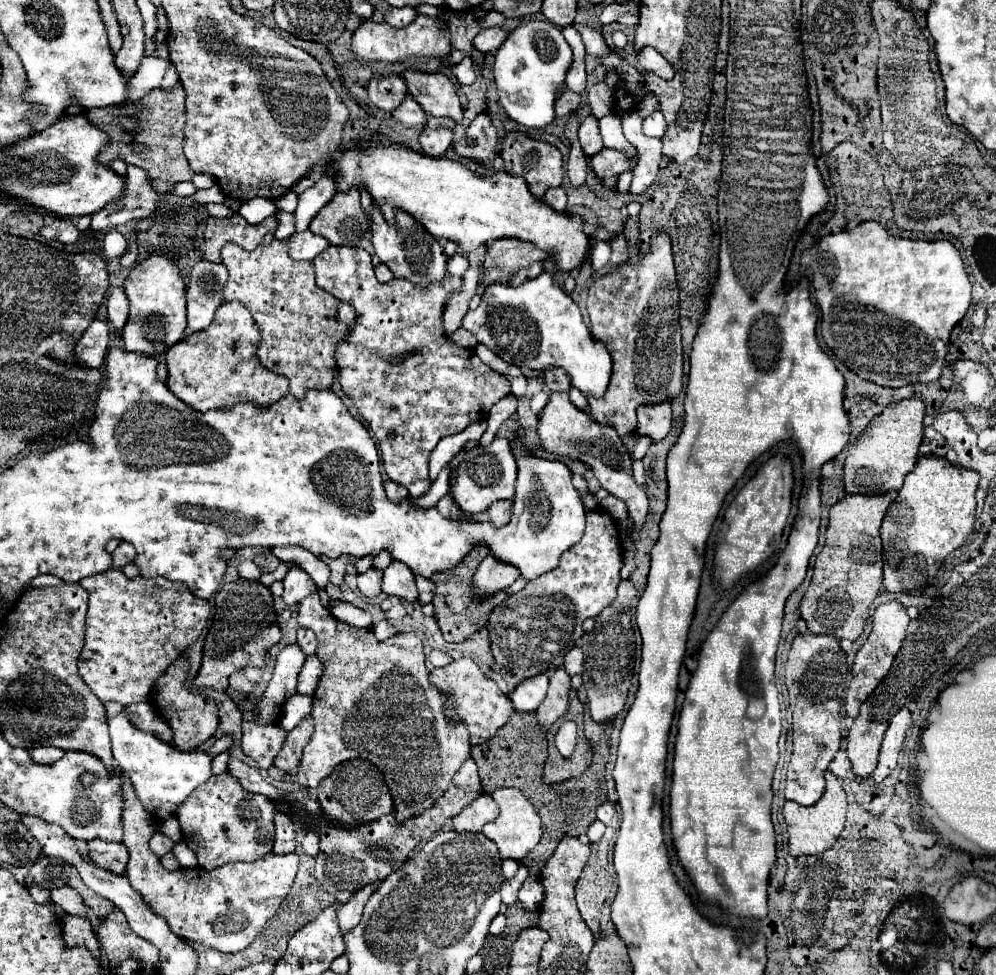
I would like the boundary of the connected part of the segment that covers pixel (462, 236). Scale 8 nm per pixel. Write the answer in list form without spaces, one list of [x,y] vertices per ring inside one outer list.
[[[371,134],[357,140],[355,148],[343,150],[341,160],[329,160],[323,164],[315,164],[309,170],[311,176],[325,176],[331,174],[337,180],[337,192],[349,192],[355,188],[365,188],[371,198],[379,204],[385,220],[395,226],[397,224],[397,212],[407,212],[413,216],[419,224],[425,226],[425,230],[445,242],[451,240],[461,246],[461,250],[473,252],[479,246],[485,246],[487,242],[499,240],[499,238],[519,238],[523,242],[533,242],[541,250],[549,252],[555,266],[559,266],[563,272],[571,272],[583,264],[589,252],[589,236],[585,232],[585,220],[579,214],[563,214],[553,210],[549,204],[541,202],[541,198],[535,198],[521,176],[513,176],[509,172],[493,172],[493,174],[477,174],[469,170],[463,162],[449,160],[449,158],[433,158],[421,152],[415,152],[407,148],[401,142],[393,142],[385,134]]]

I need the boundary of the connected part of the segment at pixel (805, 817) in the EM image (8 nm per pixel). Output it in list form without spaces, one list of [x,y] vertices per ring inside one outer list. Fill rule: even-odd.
[[[827,770],[825,772],[825,792],[821,800],[813,806],[799,806],[795,802],[785,802],[783,806],[783,816],[787,822],[787,832],[789,832],[789,854],[791,856],[819,856],[825,850],[833,846],[833,842],[841,836],[843,826],[845,826],[845,812],[847,812],[847,798],[841,782]]]

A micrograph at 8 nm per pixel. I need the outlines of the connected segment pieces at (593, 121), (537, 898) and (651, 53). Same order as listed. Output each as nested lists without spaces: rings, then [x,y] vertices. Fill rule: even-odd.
[[[587,116],[581,122],[581,126],[579,126],[579,144],[581,144],[581,150],[585,152],[587,158],[595,156],[603,148],[601,134],[599,134],[599,128],[597,128],[597,118]]]
[[[527,878],[523,884],[521,884],[521,890],[519,890],[519,900],[523,904],[523,908],[527,910],[537,910],[539,902],[543,900],[543,886],[537,878]]]
[[[645,46],[645,48],[639,50],[637,62],[639,62],[641,70],[653,72],[653,74],[657,74],[659,78],[665,78],[665,80],[671,80],[673,74],[675,74],[675,72],[673,72],[673,66],[671,66],[659,52],[655,52],[651,46]]]

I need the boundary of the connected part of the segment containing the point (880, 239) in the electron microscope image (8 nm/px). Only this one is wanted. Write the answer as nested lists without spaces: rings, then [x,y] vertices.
[[[863,222],[857,224],[853,230],[841,230],[837,234],[827,234],[823,236],[817,244],[813,244],[809,250],[803,252],[801,256],[801,268],[807,272],[811,270],[811,286],[815,292],[815,300],[821,308],[821,336],[829,350],[855,374],[859,374],[863,380],[871,380],[879,386],[889,386],[889,388],[901,388],[907,384],[915,382],[931,382],[937,380],[941,374],[941,366],[945,362],[947,354],[947,344],[949,344],[949,334],[955,328],[955,324],[965,316],[969,304],[971,304],[971,282],[967,278],[963,260],[959,250],[949,242],[949,240],[935,240],[935,242],[925,242],[925,240],[907,240],[899,236],[891,236],[887,230],[883,230],[881,224],[877,222]]]

